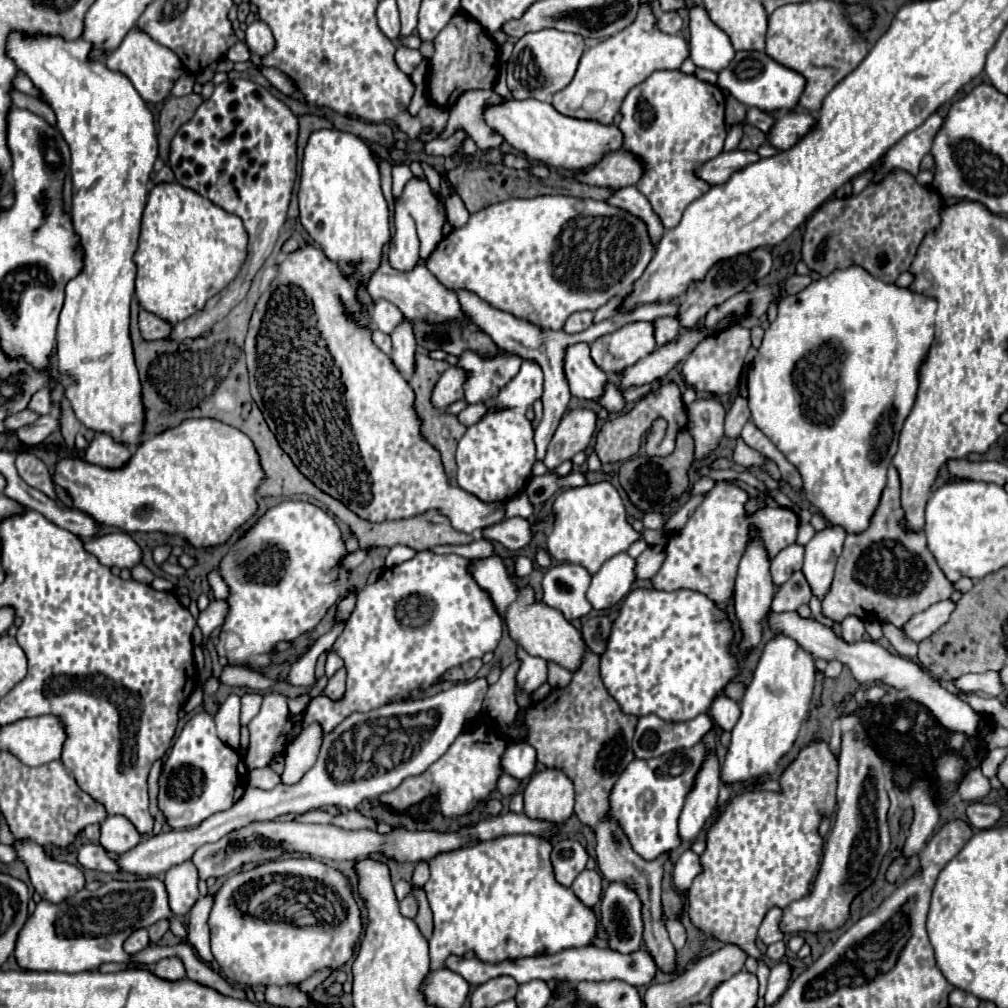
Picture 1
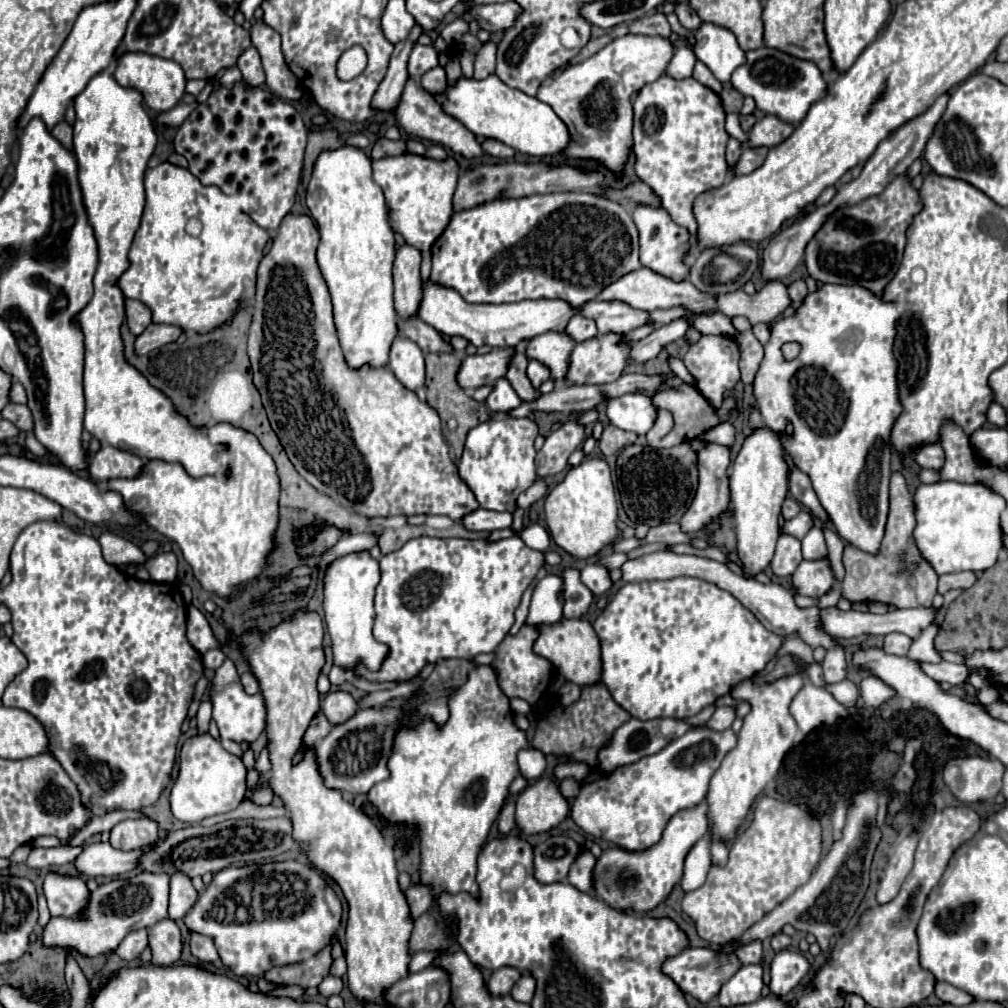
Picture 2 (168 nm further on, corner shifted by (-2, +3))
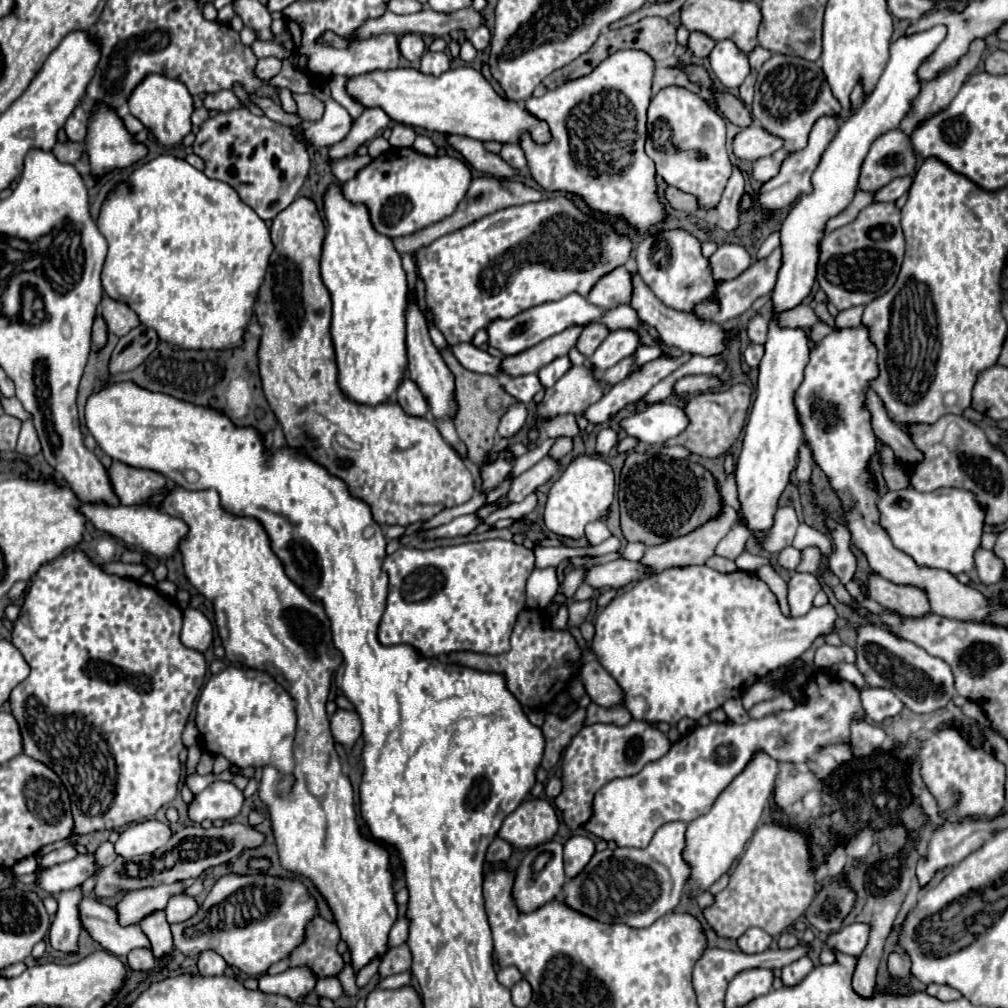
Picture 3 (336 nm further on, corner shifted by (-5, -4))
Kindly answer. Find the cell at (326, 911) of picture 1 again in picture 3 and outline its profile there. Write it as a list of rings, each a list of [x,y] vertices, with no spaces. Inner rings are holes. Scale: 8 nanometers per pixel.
[[[227,874],[215,882],[193,918],[171,924],[171,934],[175,948],[185,956],[215,950],[229,966],[249,976],[261,976],[271,964],[289,956],[289,952],[305,940],[305,928],[315,914],[315,900],[297,880],[267,874]]]

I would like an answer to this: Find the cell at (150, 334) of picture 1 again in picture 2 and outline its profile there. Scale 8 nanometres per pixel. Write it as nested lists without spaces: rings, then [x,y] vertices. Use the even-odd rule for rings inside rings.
[[[126,299],[126,321],[134,335],[140,335],[152,323],[152,311],[134,299]]]

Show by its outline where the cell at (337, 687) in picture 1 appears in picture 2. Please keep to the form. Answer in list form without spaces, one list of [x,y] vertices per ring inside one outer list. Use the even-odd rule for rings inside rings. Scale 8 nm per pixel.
[[[330,691],[322,699],[322,711],[332,725],[348,721],[356,713],[356,709],[358,709],[358,703],[346,691]]]

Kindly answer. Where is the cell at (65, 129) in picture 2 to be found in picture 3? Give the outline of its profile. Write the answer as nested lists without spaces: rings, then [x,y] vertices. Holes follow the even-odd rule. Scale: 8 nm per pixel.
[[[67,142],[67,144],[57,144],[53,150],[55,158],[63,164],[75,164],[83,152],[83,144],[81,142]]]

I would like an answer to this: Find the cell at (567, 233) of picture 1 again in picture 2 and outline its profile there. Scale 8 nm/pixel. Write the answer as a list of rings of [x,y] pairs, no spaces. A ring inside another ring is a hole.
[[[548,193],[548,195],[530,195],[530,197],[520,197],[520,199],[494,199],[488,203],[476,205],[472,209],[454,213],[448,227],[444,229],[444,233],[440,235],[440,239],[432,247],[432,275],[430,275],[430,279],[438,281],[440,285],[456,289],[468,303],[494,303],[494,305],[498,305],[498,303],[518,303],[518,301],[526,301],[526,299],[534,299],[534,301],[536,299],[562,299],[562,301],[570,303],[574,309],[580,309],[588,301],[594,301],[604,287],[608,287],[610,283],[618,281],[620,277],[640,269],[642,265],[638,261],[638,253],[640,253],[638,229],[632,221],[632,215],[620,203],[614,203],[606,197],[598,197],[592,193]]]

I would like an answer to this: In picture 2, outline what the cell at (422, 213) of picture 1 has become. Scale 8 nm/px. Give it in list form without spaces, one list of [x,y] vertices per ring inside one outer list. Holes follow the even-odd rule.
[[[400,155],[400,157],[384,157],[372,163],[374,181],[382,187],[386,205],[390,207],[390,223],[394,231],[398,231],[406,243],[414,245],[422,253],[422,277],[430,277],[430,249],[434,241],[442,235],[446,225],[450,223],[452,195],[458,181],[458,165],[452,157],[446,161],[434,161],[420,155]]]

